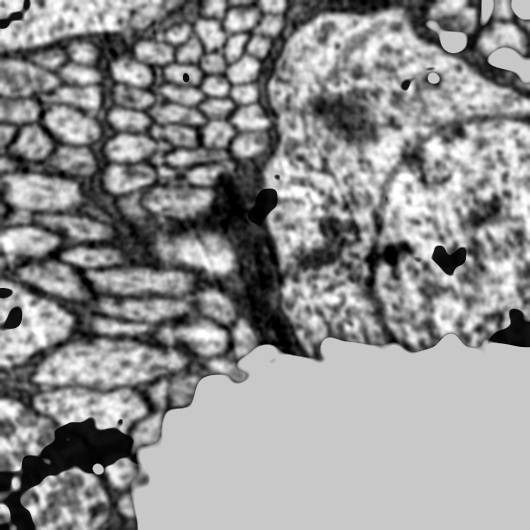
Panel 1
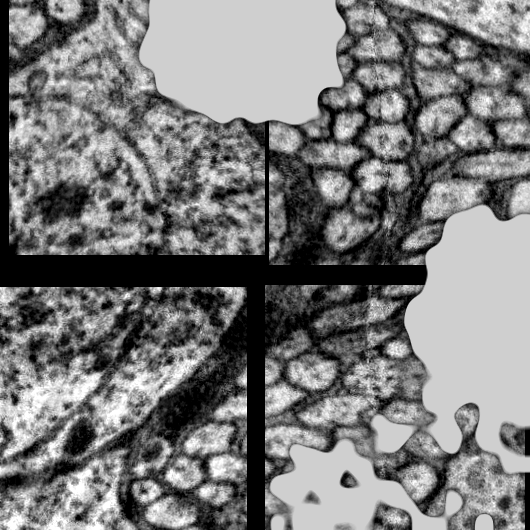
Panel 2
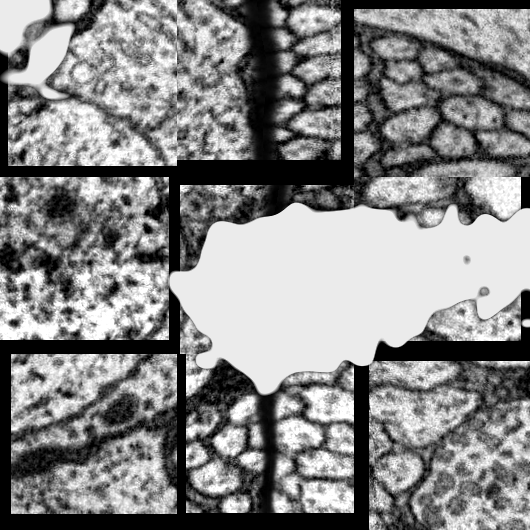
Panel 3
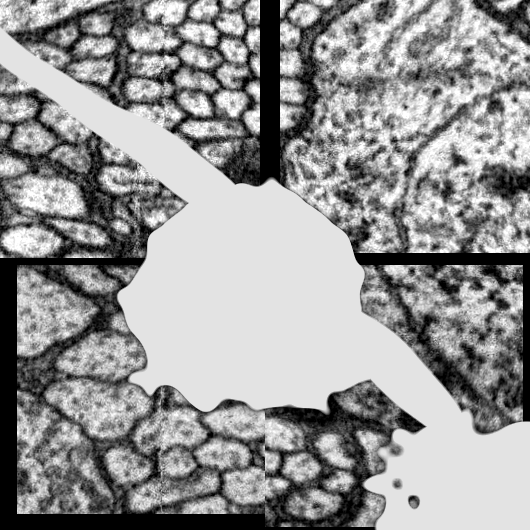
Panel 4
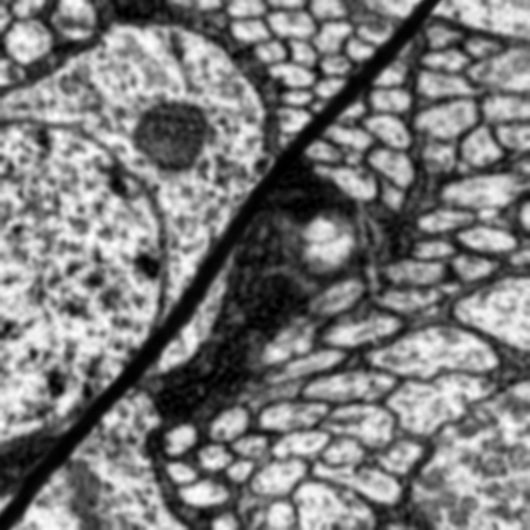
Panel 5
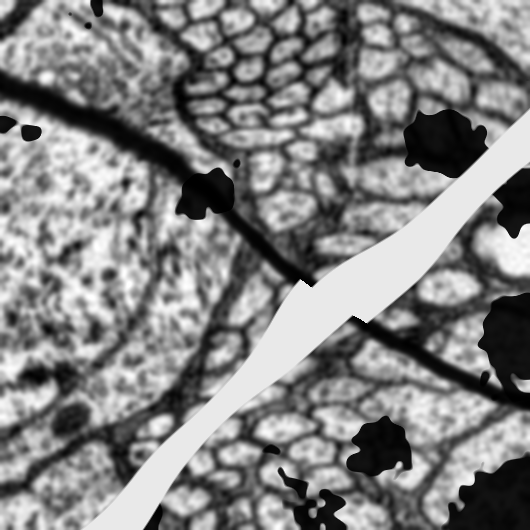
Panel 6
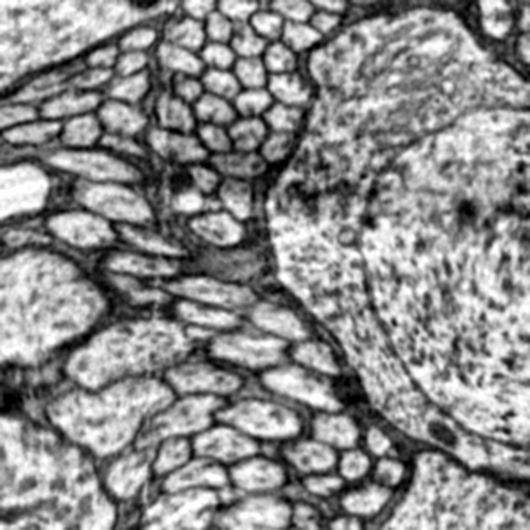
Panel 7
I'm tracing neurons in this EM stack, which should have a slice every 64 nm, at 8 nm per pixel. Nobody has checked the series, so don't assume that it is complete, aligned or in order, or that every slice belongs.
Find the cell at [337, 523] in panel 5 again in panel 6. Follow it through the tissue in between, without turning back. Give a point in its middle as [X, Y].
[357, 519]

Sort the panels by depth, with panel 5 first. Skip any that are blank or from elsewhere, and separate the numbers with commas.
5, 1, 4, 2, 3, 7, 6

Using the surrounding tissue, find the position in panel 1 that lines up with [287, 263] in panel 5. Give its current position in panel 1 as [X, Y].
[243, 271]

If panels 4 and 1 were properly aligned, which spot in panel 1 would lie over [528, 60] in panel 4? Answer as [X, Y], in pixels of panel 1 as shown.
[490, 89]

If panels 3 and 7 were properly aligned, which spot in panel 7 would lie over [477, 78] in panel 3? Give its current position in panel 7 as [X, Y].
[58, 76]

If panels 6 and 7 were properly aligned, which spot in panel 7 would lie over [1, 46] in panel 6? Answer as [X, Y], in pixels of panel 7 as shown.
[502, 59]

